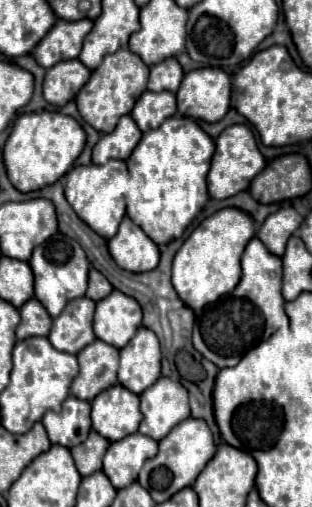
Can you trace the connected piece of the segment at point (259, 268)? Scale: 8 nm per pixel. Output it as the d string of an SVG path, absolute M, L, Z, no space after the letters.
M253 238L241 256L243 276L237 288L219 298L217 302L205 306L195 320L193 346L217 368L235 366L251 348L267 340L275 330L289 324L283 310L281 296L281 258L273 256L259 238Z

